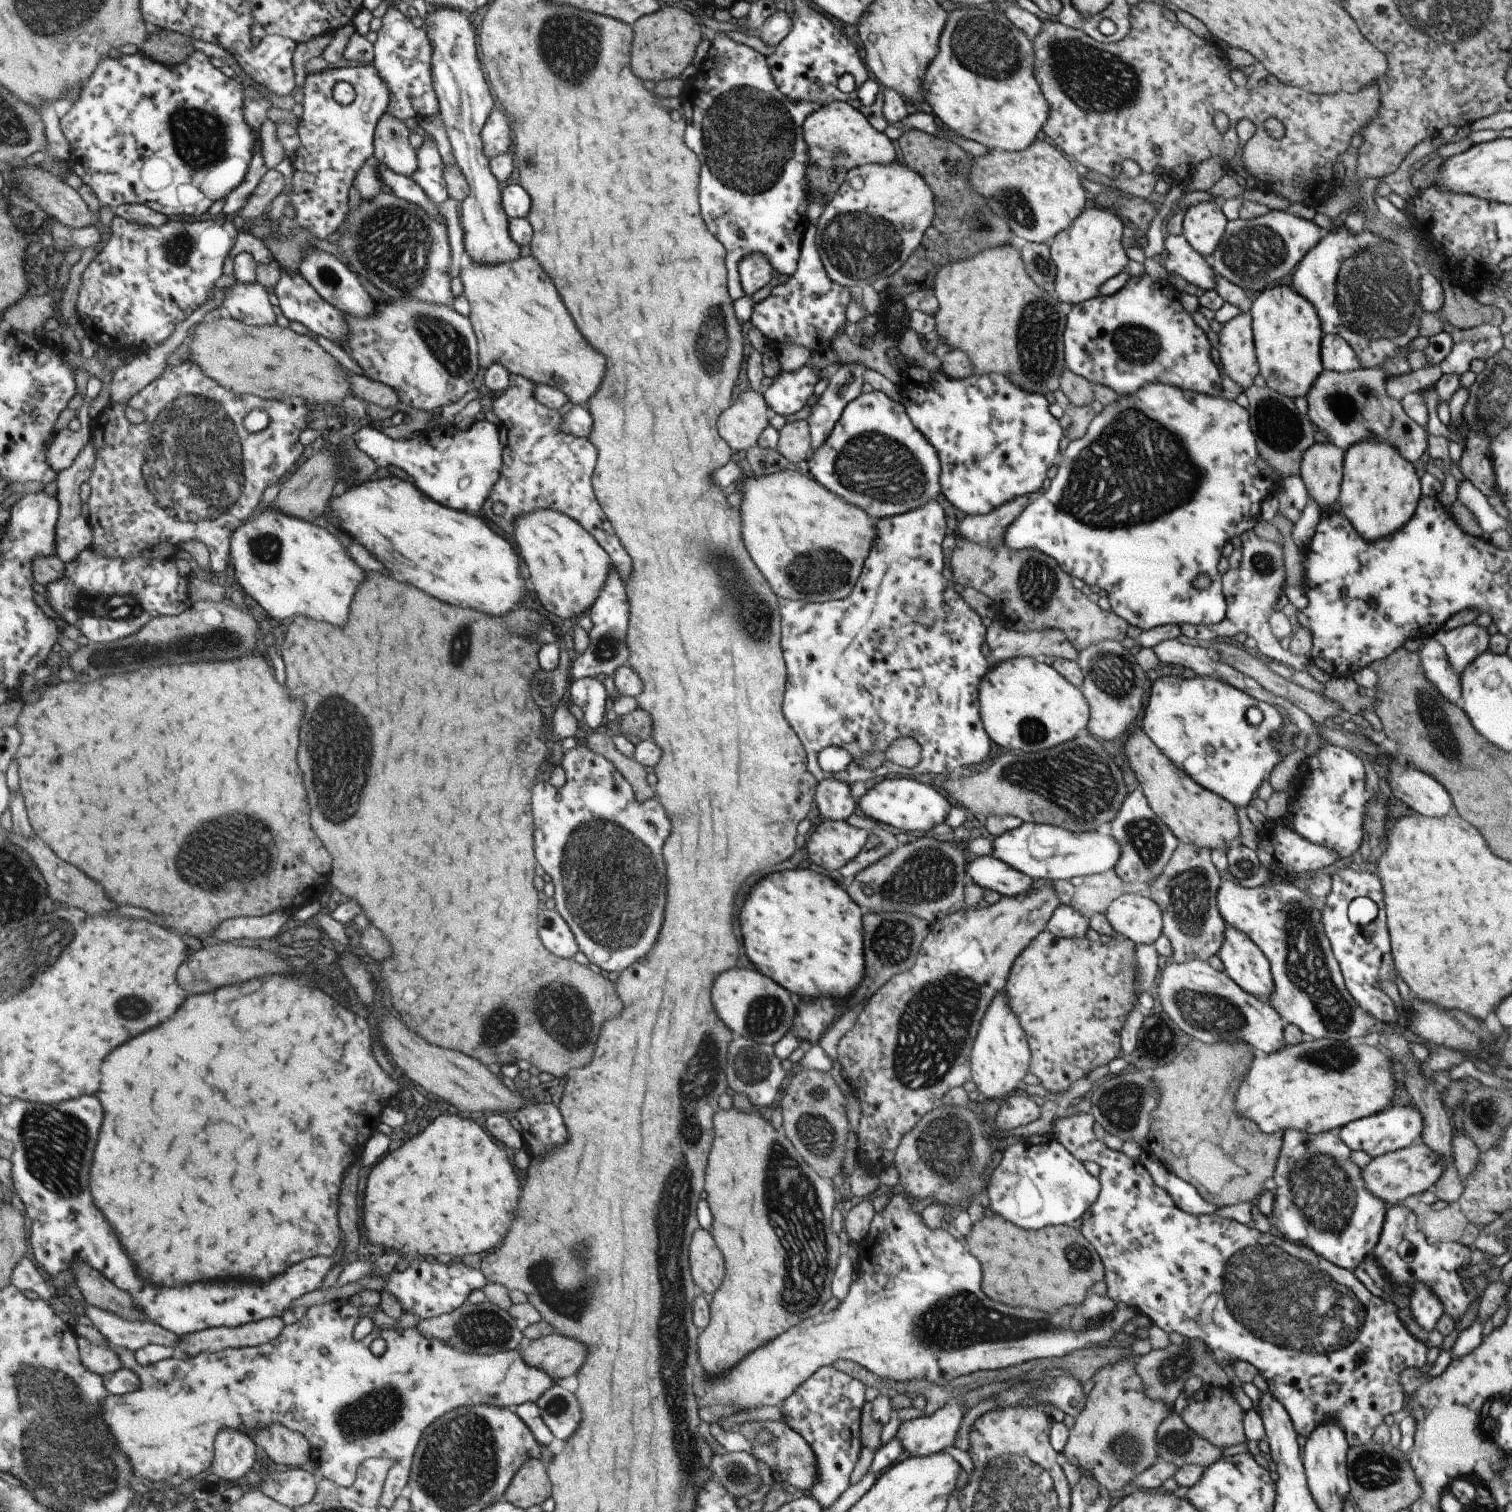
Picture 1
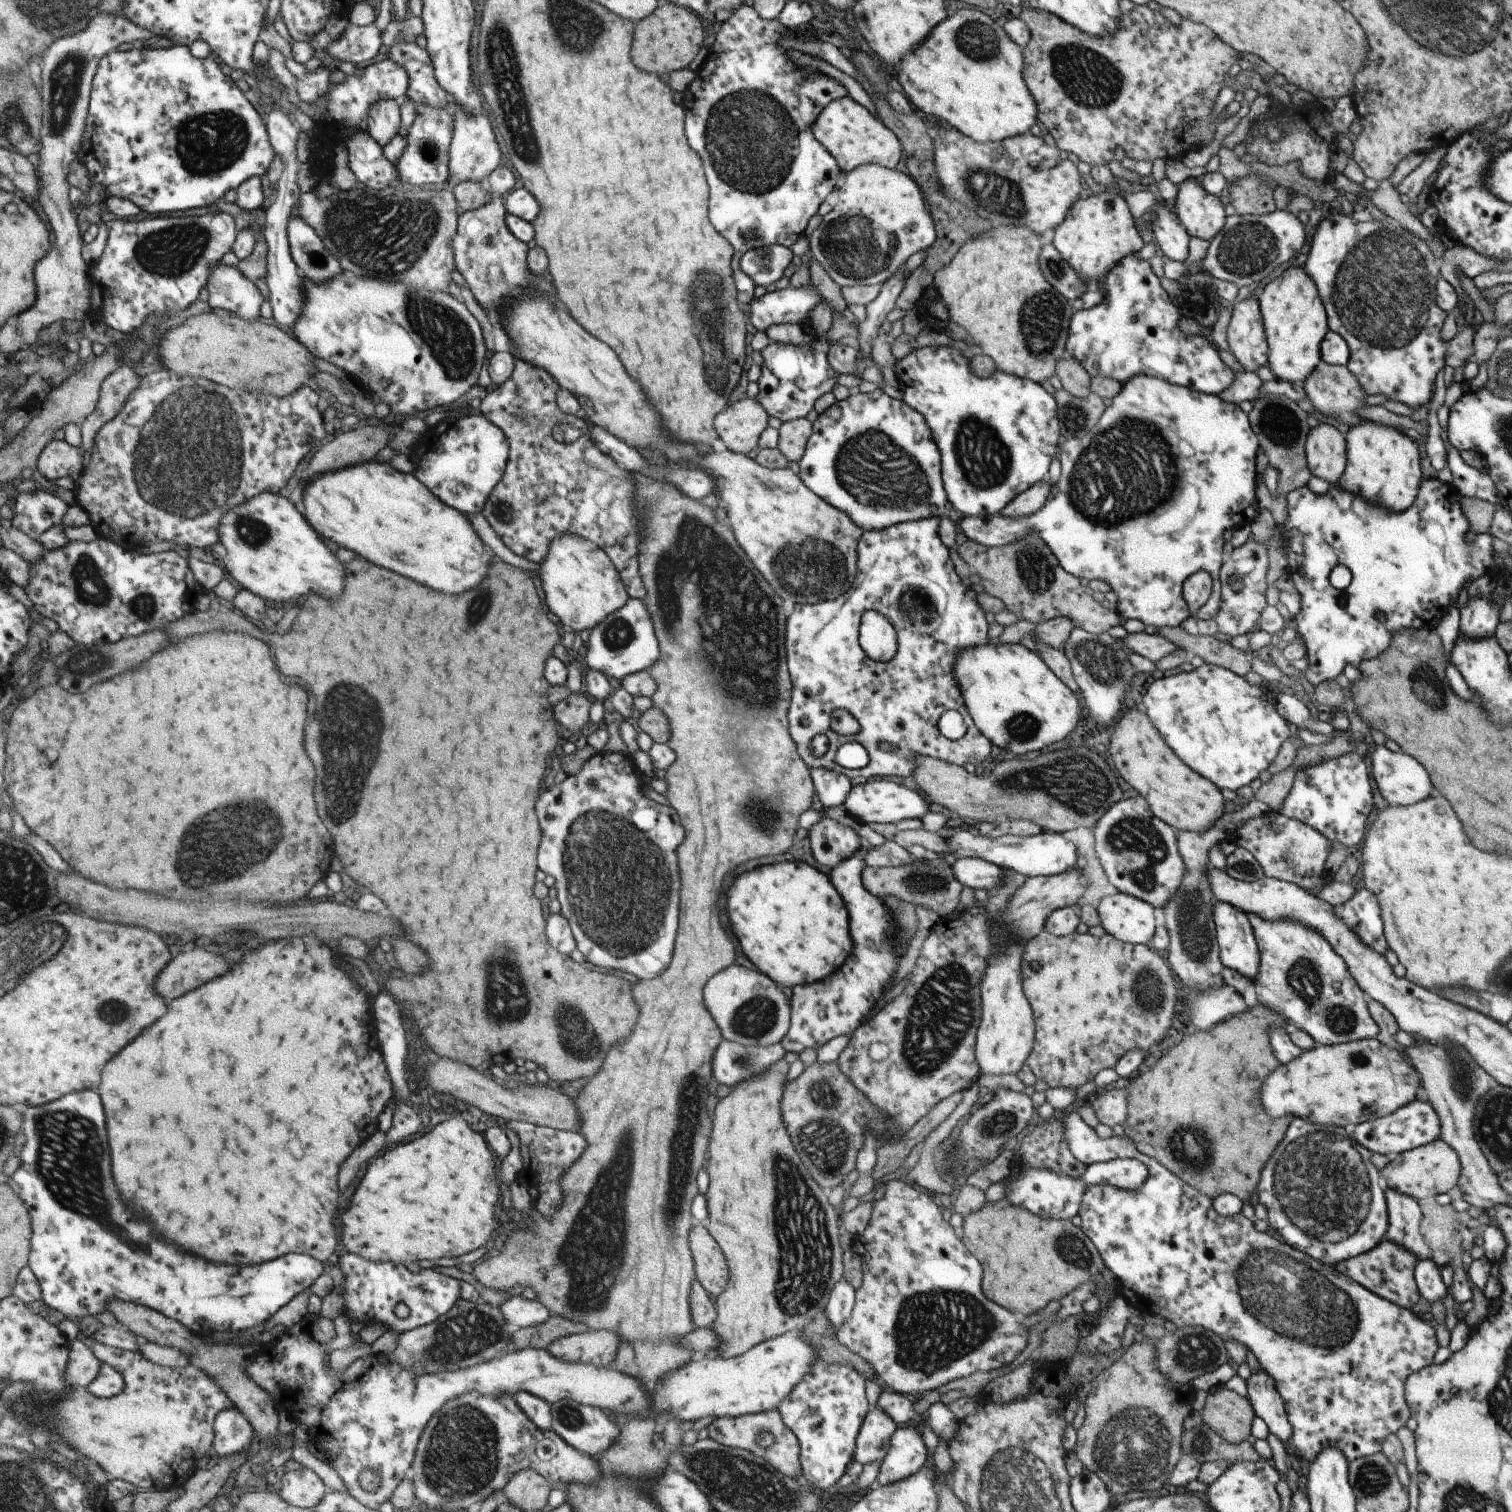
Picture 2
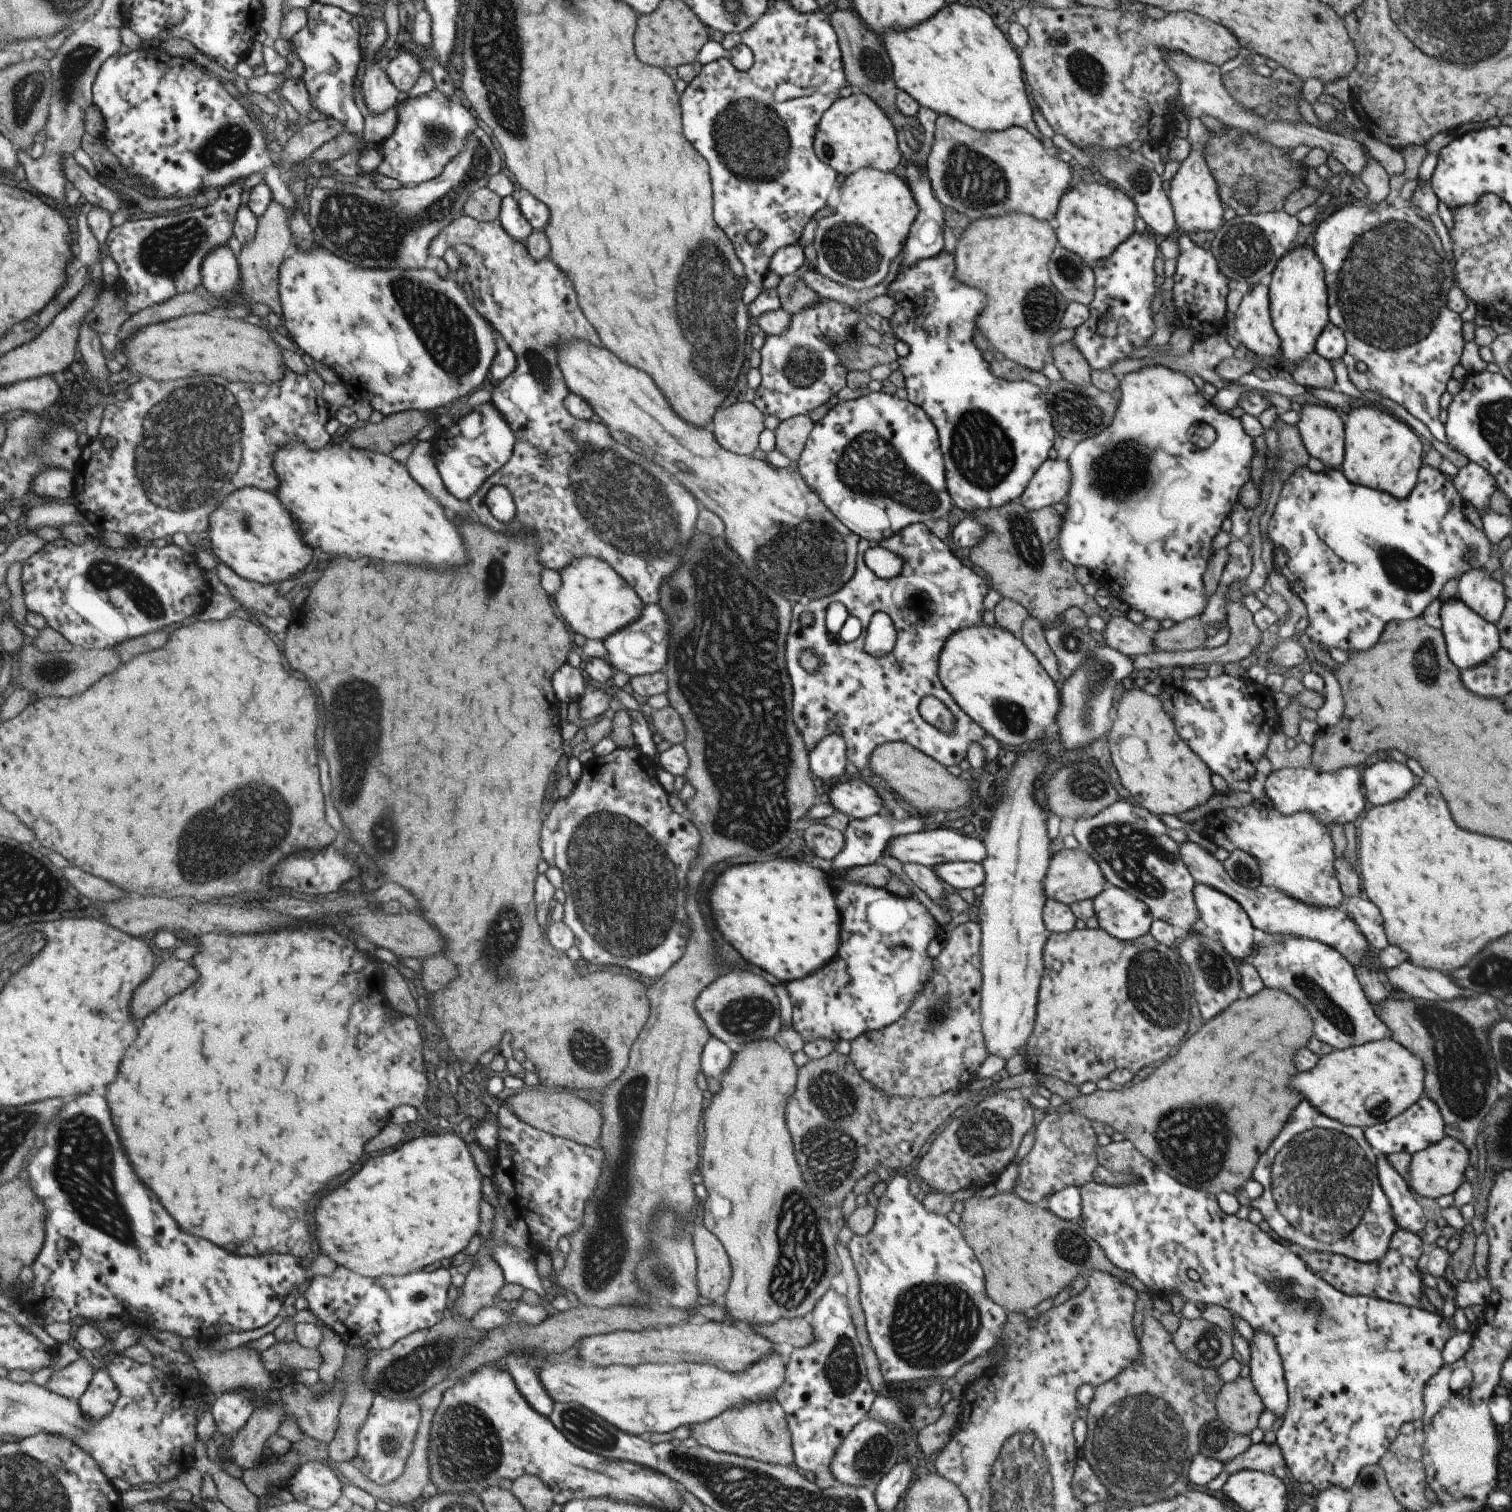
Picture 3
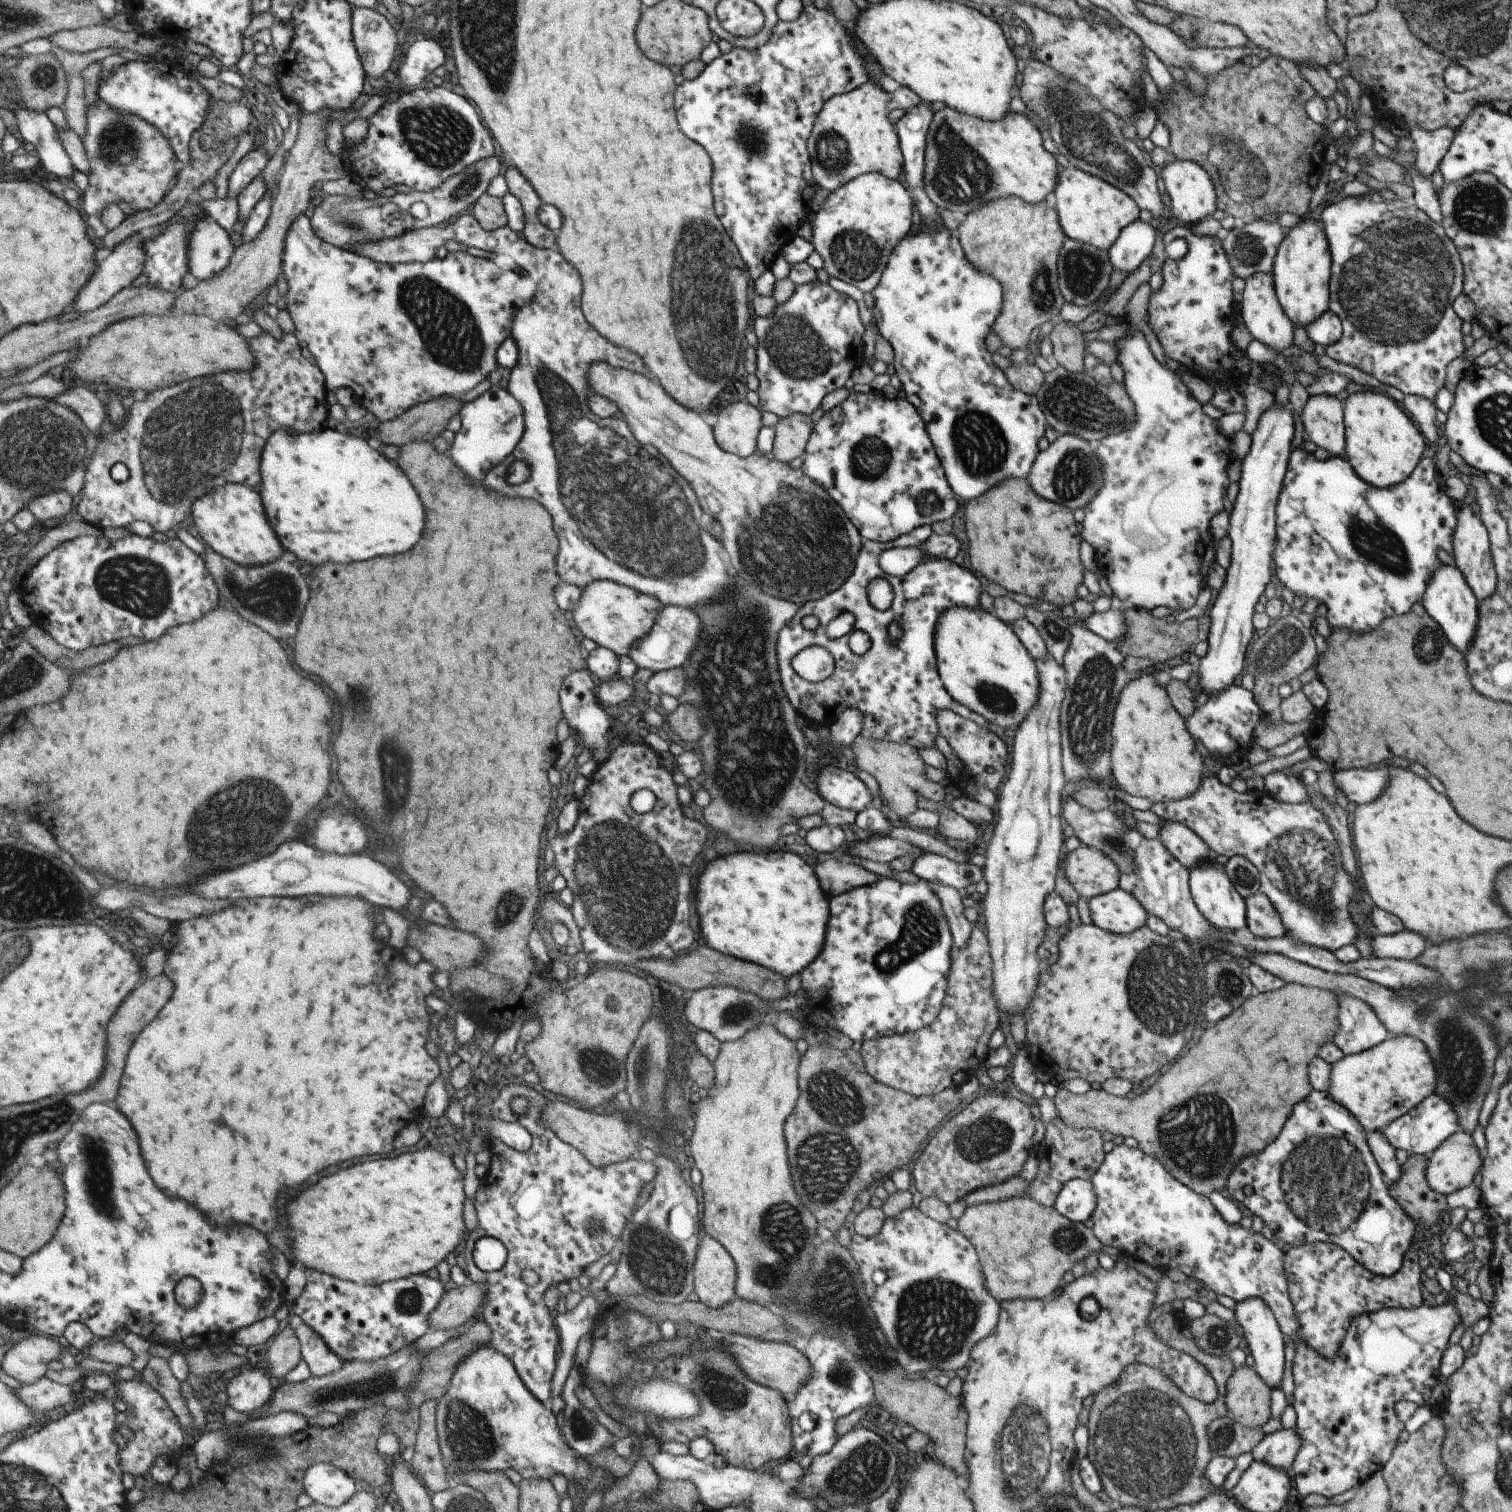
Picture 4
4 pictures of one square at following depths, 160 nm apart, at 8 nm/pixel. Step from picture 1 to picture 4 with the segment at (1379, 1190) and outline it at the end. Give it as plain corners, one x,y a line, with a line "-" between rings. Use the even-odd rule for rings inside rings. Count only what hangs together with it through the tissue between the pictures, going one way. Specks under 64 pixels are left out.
1458,1130
1454,1135
1449,1135
1429,1156
1425,1167
1426,1181
1428,1187
1442,1195
1448,1195
1455,1190
1462,1189
1471,1184
1473,1176
1477,1174
1482,1166
1482,1160
1479,1158
1477,1148
1471,1139
1470,1133

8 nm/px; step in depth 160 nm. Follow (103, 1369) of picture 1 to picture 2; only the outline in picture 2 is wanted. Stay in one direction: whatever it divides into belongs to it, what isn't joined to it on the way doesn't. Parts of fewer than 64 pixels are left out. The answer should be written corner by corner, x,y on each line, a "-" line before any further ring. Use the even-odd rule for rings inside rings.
73,1340
70,1348
70,1362
66,1368
66,1383
75,1389
87,1389
100,1375
102,1361
94,1349
81,1340

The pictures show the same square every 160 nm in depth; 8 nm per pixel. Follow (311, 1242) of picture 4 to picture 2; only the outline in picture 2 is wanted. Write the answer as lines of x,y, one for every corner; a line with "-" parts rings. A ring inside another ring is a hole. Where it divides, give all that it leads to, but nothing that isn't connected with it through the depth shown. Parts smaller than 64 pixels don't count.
463,1116
443,1122
435,1132
423,1134
413,1142
399,1144
397,1148
375,1158
361,1186
357,1188
351,1210
341,1216
342,1244
347,1253
362,1256
376,1263
392,1262
406,1265
418,1262
426,1265
437,1258
457,1257
487,1246
495,1236
495,1204
501,1194
495,1156
479,1131
475,1132

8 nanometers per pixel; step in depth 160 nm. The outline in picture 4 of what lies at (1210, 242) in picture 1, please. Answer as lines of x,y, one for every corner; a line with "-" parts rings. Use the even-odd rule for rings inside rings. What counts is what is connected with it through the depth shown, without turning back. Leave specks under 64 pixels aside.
1175,159
1170,163
1161,166
1159,172
1161,180
1163,180
1165,192
1169,196
1170,212
1173,220
1179,220
1182,225
1193,225
1199,222
1205,216
1209,216
1216,209
1216,194
1212,185
1210,176
1198,164
1191,161
1182,161

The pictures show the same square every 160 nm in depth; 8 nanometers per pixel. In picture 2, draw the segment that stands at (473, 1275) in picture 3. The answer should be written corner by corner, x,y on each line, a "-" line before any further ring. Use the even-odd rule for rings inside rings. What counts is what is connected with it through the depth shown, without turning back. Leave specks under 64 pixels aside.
637,482
637,484
639,484
639,496
635,496
637,506
651,504
651,512
647,512
647,520
643,520
643,548
639,548
639,574
641,574
643,586
647,590
645,608
651,616
655,638
659,642
659,660
649,668
649,674
657,682
657,692
651,696
651,702
669,720
671,740
667,742
667,746
677,754
677,758
665,770
667,800
673,806
673,810
677,812
677,816
683,824
683,830
687,832
683,844
677,848
681,890
679,890
679,928
677,928
677,936
675,936
675,948
673,948
669,966
657,978
641,980
633,986
633,998
639,1004
639,1020
637,1020
633,1032
623,1040
623,1044
619,1044
619,1048
611,1048
611,1056
607,1056
607,1068
603,1068
603,1072
599,1072
599,1076
595,1076
595,1080
589,1080
589,1084
581,1090
579,1098
575,1100
575,1104
579,1104
579,1112
583,1112
583,1134
587,1136
587,1140
591,1140
591,1148
587,1148
587,1156
583,1156
583,1160
579,1160
579,1164
575,1164
575,1168
571,1166
562,1177
560,1187
562,1192
567,1190
567,1208
563,1208
563,1212
559,1212
559,1216
555,1216
555,1220
547,1220
533,1206
533,1218
537,1220
535,1224
539,1224
537,1232
535,1232
535,1226
528,1231
527,1226
523,1222
519,1222
518,1216
516,1216
512,1222
511,1235
503,1246
503,1250
497,1256
477,1264
473,1274
480,1284
495,1290
507,1290
519,1285
521,1287
529,1286
535,1290
537,1299
550,1308
552,1314
585,1322
591,1330
605,1328
605,1330
619,1332
619,1336
623,1336
623,1352
619,1352
619,1360
615,1360
617,1368
625,1374
639,1376
639,1380
643,1380
643,1384
647,1384
647,1388
651,1388
651,1384
655,1384
659,1374
681,1366
683,1362
690,1360
691,1355
690,1352
683,1352
683,1348
675,1346
673,1340
677,1340
679,1336
687,1334
691,1328
694,1328
691,1318
689,1318
689,1308
687,1308
689,1284
691,1284
691,1278
694,1278
694,1264
687,1242
687,1232
691,1228
689,1206
691,1206
693,1196
697,1194
695,1174
703,1166
707,1134
711,1128
711,1120
705,1114
705,1098
707,1098
705,1084
711,1074
709,1062
711,1062
711,1054
713,1054
715,1046
721,1040
721,1034
719,1034
715,1022
703,1008
701,990
703,990
703,984
715,972
733,964
733,958
735,958
733,944
725,936
725,932
719,924
715,898
719,894
723,878
737,864
753,860
755,856
783,854
790,848
795,842
794,832
798,827
797,819
804,810
811,806
814,786
810,779
808,766
795,754
795,744
787,734
787,716
785,714
787,714
789,706
792,684
786,669
786,650
783,650
783,634
786,625
783,602
779,600
779,596
775,596
775,592
763,580
763,576
755,570
755,566
751,566
751,562
747,560
743,550
737,546
731,530
727,526
715,522
711,508
707,508
695,500
689,500
687,496
675,492
673,486
667,486
661,482
649,482
649,484

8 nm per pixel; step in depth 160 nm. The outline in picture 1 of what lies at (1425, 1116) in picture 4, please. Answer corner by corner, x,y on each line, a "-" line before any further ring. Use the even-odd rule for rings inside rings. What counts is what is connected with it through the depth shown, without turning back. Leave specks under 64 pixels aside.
1393,1105
1386,1112
1369,1115
1338,1129
1339,1138
1350,1148
1351,1151
1363,1151
1376,1157
1402,1148
1421,1136
1423,1130
1422,1116
1415,1106

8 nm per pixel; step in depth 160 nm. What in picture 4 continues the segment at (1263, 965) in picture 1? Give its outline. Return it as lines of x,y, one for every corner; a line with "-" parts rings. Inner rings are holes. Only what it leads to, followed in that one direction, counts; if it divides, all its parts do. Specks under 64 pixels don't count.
1214,855
1211,856
1211,859
1196,864
1188,870
1188,889
1197,910
1213,927
1224,931
1236,931
1246,924
1244,898
1240,894
1237,894
1237,891
1233,888
1231,881
1224,871
1224,865
1218,864
1214,860

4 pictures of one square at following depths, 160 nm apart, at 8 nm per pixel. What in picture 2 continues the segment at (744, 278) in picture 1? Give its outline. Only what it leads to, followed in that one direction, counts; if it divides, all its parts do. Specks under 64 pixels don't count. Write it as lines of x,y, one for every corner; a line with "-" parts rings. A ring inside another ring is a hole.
781,245
749,249
741,255
739,268
752,278
755,286
769,286
783,276
792,255
791,249

